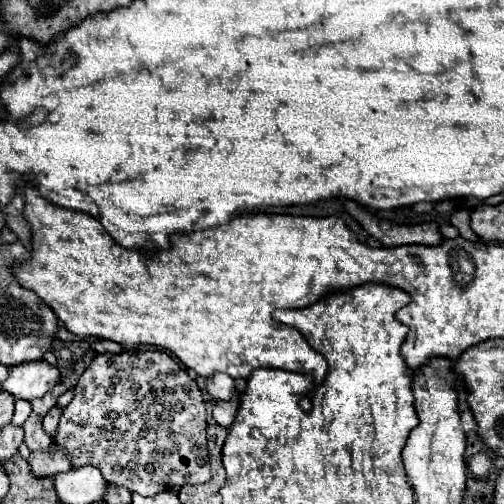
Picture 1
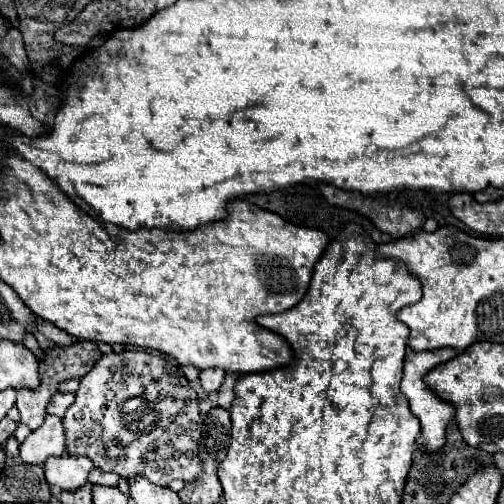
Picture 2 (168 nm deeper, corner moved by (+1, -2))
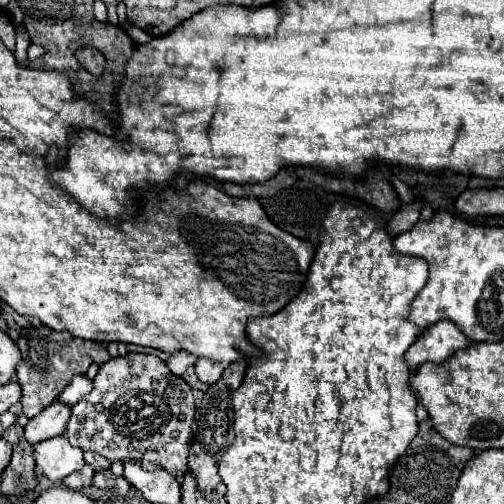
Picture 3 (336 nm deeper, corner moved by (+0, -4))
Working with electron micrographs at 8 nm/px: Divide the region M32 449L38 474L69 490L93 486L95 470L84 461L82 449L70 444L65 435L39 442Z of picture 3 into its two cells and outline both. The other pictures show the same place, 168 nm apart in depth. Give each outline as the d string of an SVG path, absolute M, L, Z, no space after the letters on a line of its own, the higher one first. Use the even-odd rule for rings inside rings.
M65 435L39 442L32 449L38 474L57 484L86 465L82 449L70 444Z
M86 463L86 465L77 472L70 474L70 476L65 476L64 480L59 482L59 485L69 490L88 490L90 486L93 486L92 481L94 474L95 470Z

